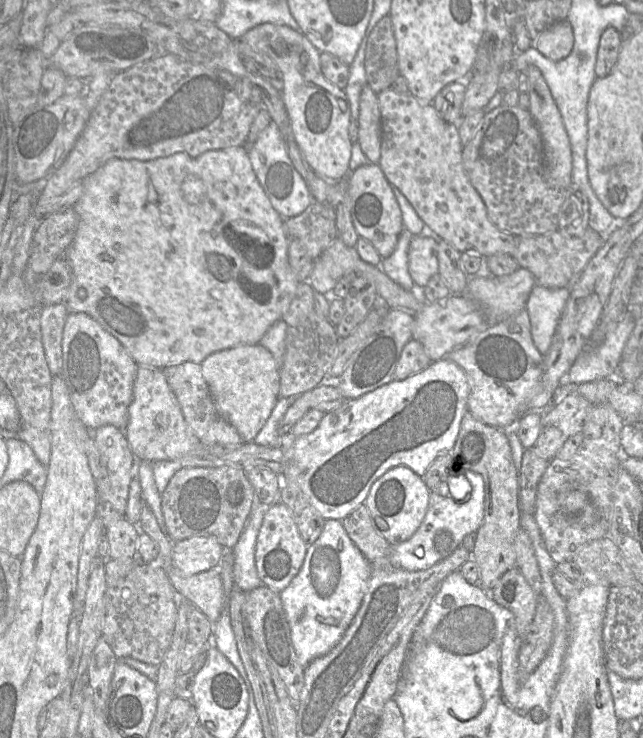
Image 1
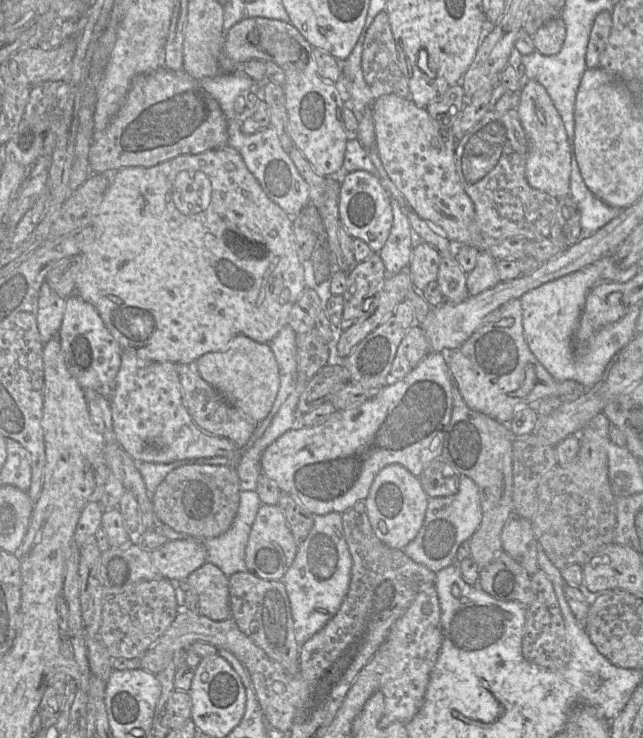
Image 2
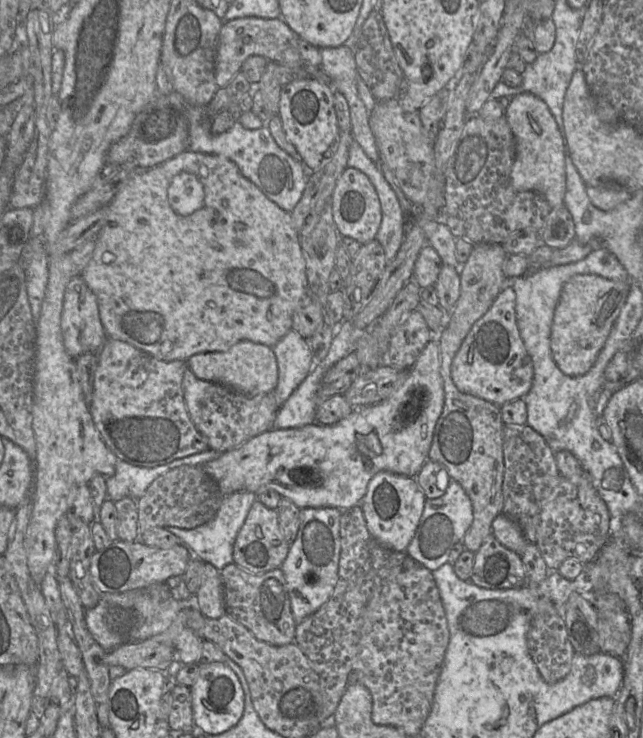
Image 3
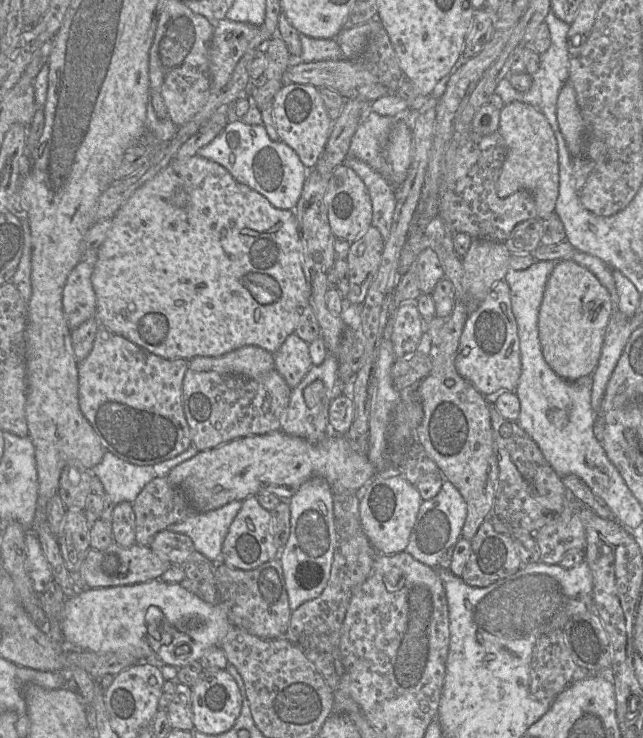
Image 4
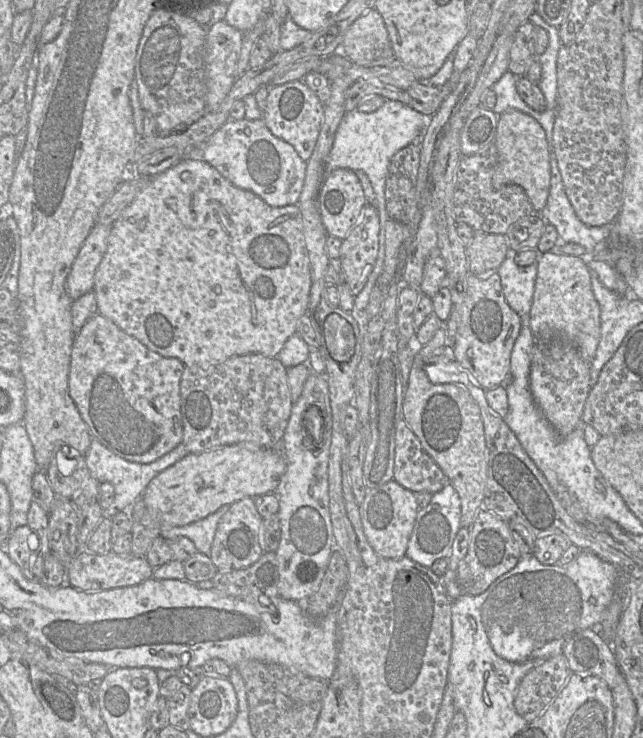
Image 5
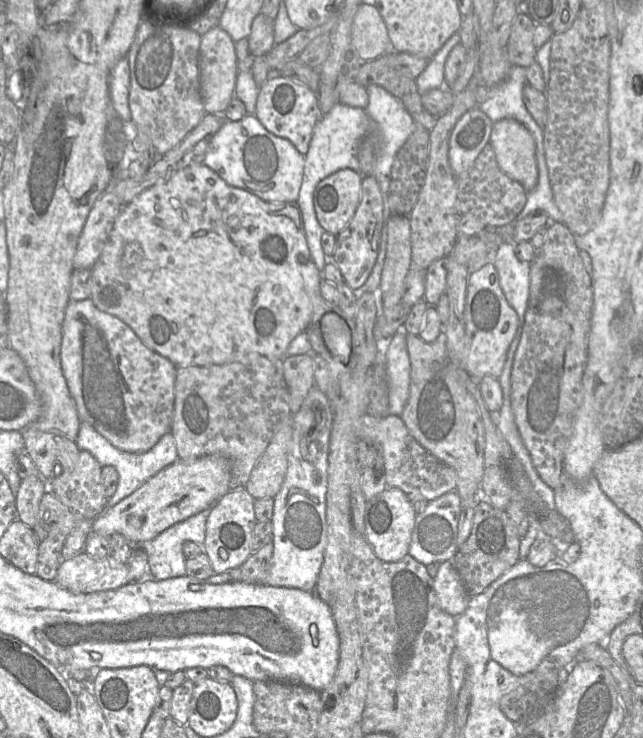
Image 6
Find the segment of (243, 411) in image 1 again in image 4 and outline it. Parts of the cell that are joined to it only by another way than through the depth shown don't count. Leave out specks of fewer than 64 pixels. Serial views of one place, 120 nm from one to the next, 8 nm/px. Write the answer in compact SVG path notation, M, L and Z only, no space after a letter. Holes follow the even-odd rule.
M243 346L222 356L197 356L188 361L194 371L215 371L258 378L275 369L273 354L257 346Z

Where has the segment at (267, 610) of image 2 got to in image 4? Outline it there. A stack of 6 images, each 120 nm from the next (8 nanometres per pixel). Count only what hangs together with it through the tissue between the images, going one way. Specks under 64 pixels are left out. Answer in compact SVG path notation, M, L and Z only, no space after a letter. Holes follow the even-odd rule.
M278 558L251 570L232 568L220 562L214 566L213 578L218 592L218 601L224 604L233 625L262 639L286 636L292 611Z

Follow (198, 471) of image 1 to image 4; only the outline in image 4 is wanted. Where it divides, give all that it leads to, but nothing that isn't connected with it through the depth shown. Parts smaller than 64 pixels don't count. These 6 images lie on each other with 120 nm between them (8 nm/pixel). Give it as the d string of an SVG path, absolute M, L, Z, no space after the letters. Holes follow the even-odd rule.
M158 477L147 483L132 506L135 543L149 547L158 532L196 512L181 490L172 485L167 477Z

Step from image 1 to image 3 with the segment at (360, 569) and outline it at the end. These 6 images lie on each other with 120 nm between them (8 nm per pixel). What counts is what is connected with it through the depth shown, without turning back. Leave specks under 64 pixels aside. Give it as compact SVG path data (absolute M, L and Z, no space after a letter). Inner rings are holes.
M335 507L300 509L300 525L297 537L290 545L289 552L281 565L290 597L290 608L295 623L315 613L331 597L338 580L340 557L340 516L341 510Z

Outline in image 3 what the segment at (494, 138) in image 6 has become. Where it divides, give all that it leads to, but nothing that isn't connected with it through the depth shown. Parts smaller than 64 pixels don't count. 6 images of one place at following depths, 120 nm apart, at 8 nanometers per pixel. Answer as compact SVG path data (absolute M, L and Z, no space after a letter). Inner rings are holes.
M530 92L517 94L504 113L516 144L516 157L510 180L517 191L540 193L551 208L563 204L566 191L565 154L558 124L548 105Z

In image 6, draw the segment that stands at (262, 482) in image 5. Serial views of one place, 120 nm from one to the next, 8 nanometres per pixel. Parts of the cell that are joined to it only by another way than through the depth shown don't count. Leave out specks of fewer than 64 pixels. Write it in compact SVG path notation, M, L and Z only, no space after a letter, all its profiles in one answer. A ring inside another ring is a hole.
M207 455L166 467L144 482L136 491L111 508L106 508L92 522L92 531L104 536L119 533L132 545L148 544L170 526L213 507L230 490L231 471L228 460Z

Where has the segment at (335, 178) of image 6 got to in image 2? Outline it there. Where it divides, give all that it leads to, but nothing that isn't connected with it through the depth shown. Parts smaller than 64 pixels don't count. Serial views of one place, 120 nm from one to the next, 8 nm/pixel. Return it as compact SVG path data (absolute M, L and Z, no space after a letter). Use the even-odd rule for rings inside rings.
M367 171L347 173L342 182L339 199L339 219L352 238L363 240L379 253L385 245L393 224L390 194L382 185L382 180Z

